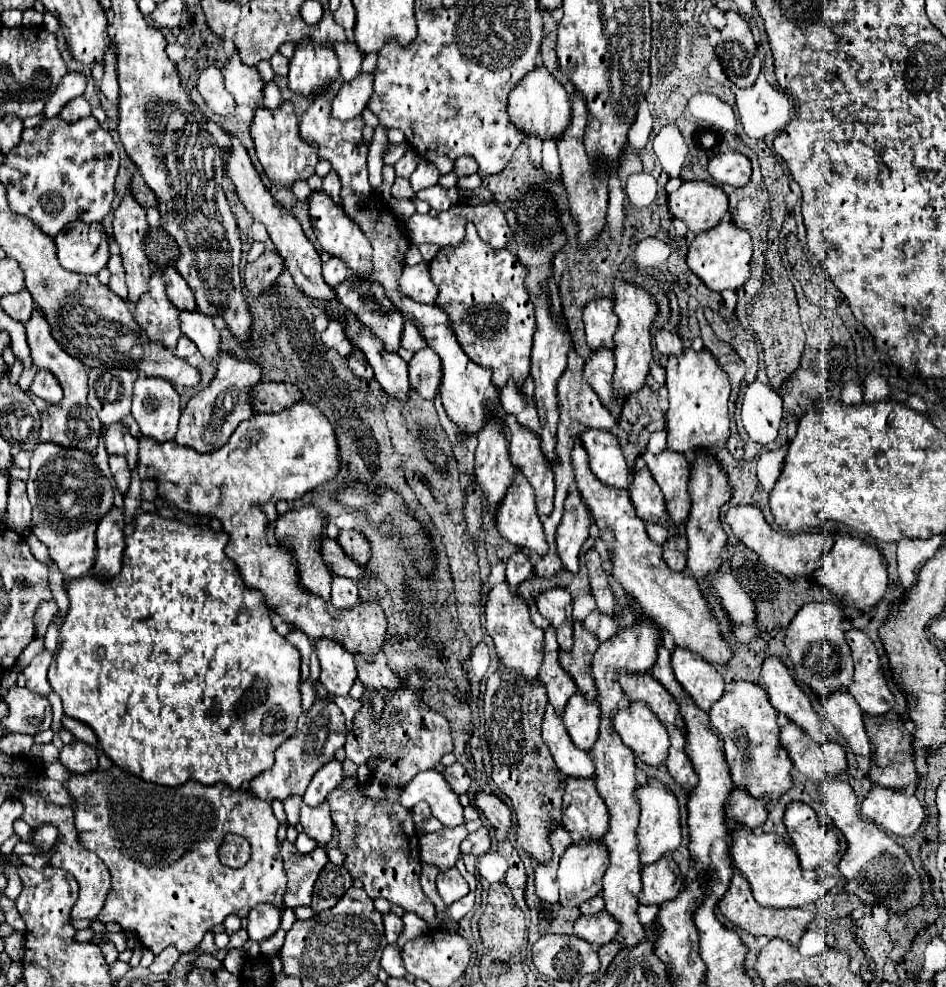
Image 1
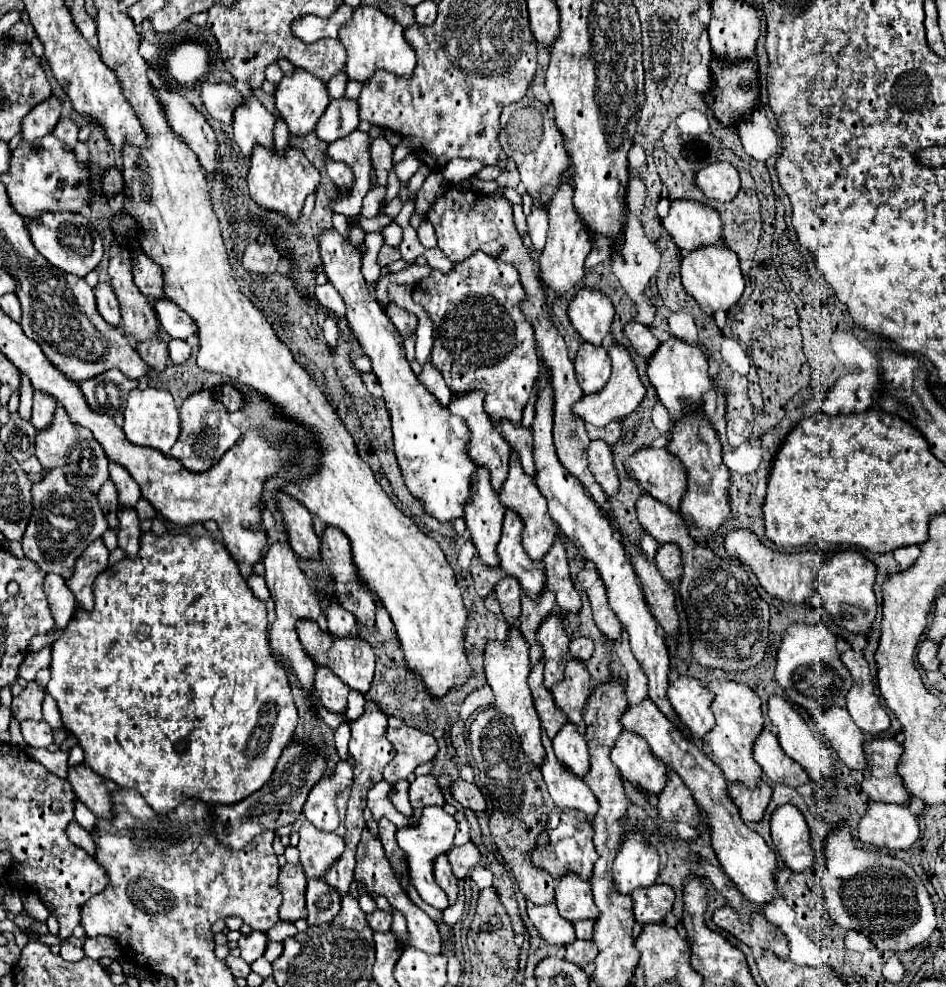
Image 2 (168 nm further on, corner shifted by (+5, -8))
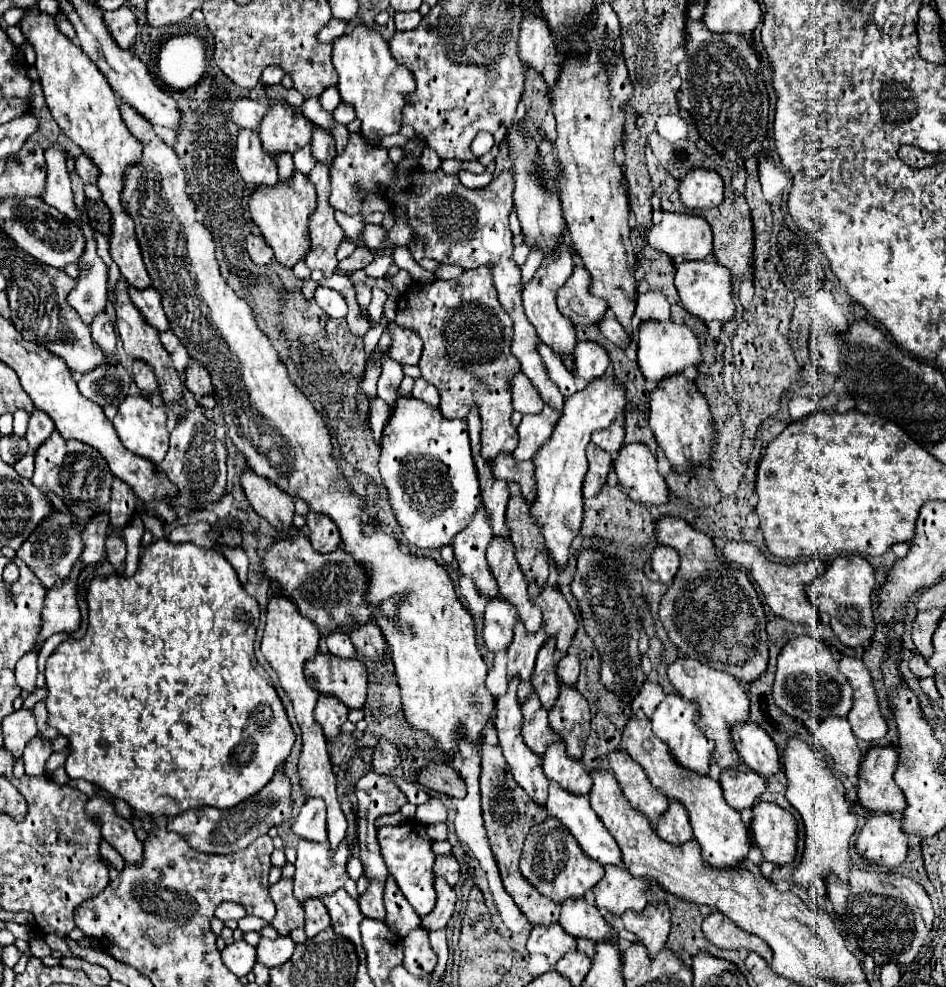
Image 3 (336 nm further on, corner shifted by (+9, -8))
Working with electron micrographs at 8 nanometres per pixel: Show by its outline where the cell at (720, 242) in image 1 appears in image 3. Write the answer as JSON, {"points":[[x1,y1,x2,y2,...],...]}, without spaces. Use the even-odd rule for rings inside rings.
{"points":[[716,259,708,261,682,261,676,267,676,289,682,305,692,315,700,317,704,323,710,321,732,321,734,317,734,301,732,301,732,273,726,267,720,267]]}

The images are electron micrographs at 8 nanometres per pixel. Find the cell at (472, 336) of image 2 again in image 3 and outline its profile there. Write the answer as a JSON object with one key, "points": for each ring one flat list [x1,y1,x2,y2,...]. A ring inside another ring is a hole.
{"points":[[482,265,470,271,464,271,454,281,432,281,430,285,424,283,410,283,408,289,398,299,398,313,394,319,398,325,418,331,418,335,424,341,424,351,420,357,420,371,426,381,438,387,440,391,440,413,448,419,464,419,470,405,476,403,480,409,482,419,482,457,486,461,492,461,500,451,512,453,518,443,518,431,512,427,510,417,514,413,512,407,512,377,522,371,518,367,518,359,514,359,510,351,510,343,514,337,512,331,512,319,502,311,498,303,498,293,492,285,490,267]]}

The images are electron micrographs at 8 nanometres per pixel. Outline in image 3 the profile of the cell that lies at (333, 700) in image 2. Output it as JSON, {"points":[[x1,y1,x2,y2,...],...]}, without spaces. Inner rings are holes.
{"points":[[320,695,314,715,316,715,316,721,324,729,324,735,332,739,340,733,340,725,348,717,348,707,342,707,342,703,338,703,338,699,330,699,328,695]]}

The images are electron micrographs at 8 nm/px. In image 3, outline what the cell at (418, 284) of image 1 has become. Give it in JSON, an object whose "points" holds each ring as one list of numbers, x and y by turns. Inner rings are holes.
{"points":[[394,321,388,323,388,333,392,337,388,355,402,365,416,365,422,355,420,335,414,335,414,331,406,331,406,327,398,327]]}

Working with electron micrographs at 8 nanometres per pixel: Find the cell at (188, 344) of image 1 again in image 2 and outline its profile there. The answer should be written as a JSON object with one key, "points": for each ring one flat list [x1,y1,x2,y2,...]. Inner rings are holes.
{"points":[[170,339,168,341,168,353,170,353,170,359,180,365,180,363,186,363,188,357,190,357,190,345,182,339]]}

